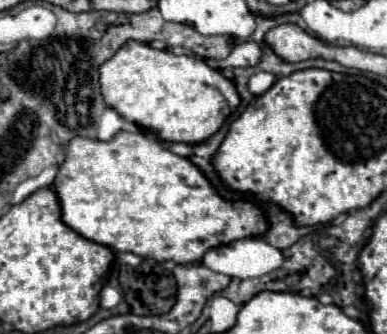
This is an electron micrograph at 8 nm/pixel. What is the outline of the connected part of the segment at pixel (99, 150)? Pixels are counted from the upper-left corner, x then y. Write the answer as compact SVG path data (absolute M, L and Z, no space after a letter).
M120 131L110 141L96 141L88 137L70 139L52 187L60 203L62 221L78 235L100 243L114 253L128 251L154 261L194 263L200 261L210 247L236 239L232 233L224 233L224 217L230 203L226 203L210 187L210 181L202 175L202 171L186 157L170 153L142 133Z

